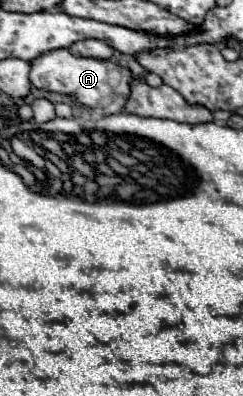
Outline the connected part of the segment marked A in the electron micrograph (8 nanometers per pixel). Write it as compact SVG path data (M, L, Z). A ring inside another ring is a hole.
M57 49L57 51L45 53L37 59L33 59L29 77L31 77L33 87L37 87L41 91L73 97L89 109L101 109L103 107L105 115L113 115L113 113L123 111L123 107L129 99L129 87L133 83L133 75L127 67L121 67L113 61L73 57L67 49Z

